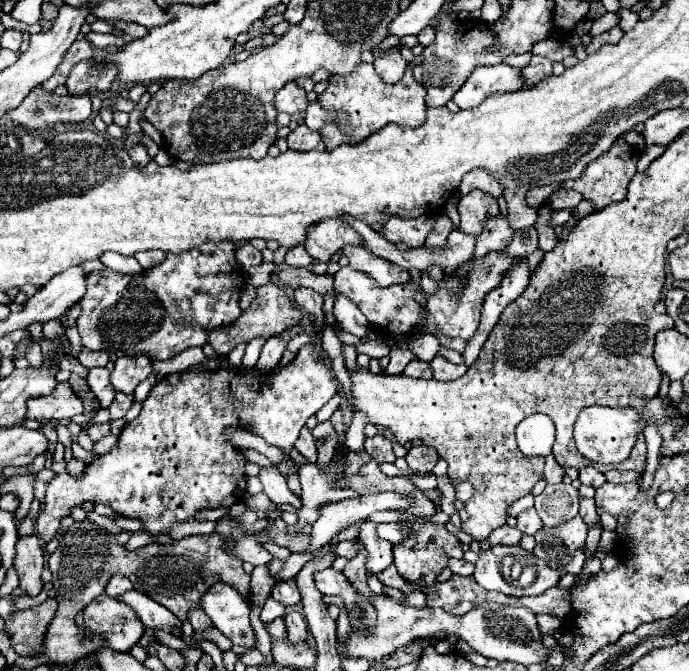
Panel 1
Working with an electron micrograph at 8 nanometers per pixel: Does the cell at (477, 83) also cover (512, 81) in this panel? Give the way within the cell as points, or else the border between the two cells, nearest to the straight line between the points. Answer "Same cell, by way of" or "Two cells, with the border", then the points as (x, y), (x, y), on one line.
Same cell, by way of (496, 73)

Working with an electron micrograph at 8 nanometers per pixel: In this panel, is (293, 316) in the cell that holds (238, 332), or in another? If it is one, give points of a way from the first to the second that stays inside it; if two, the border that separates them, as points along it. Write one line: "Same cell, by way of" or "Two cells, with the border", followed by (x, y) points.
Same cell, by way of (263, 319)

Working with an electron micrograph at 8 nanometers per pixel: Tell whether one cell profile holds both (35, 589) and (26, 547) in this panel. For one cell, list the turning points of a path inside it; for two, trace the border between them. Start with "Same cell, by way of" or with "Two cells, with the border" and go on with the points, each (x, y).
Same cell, by way of (26, 568)

